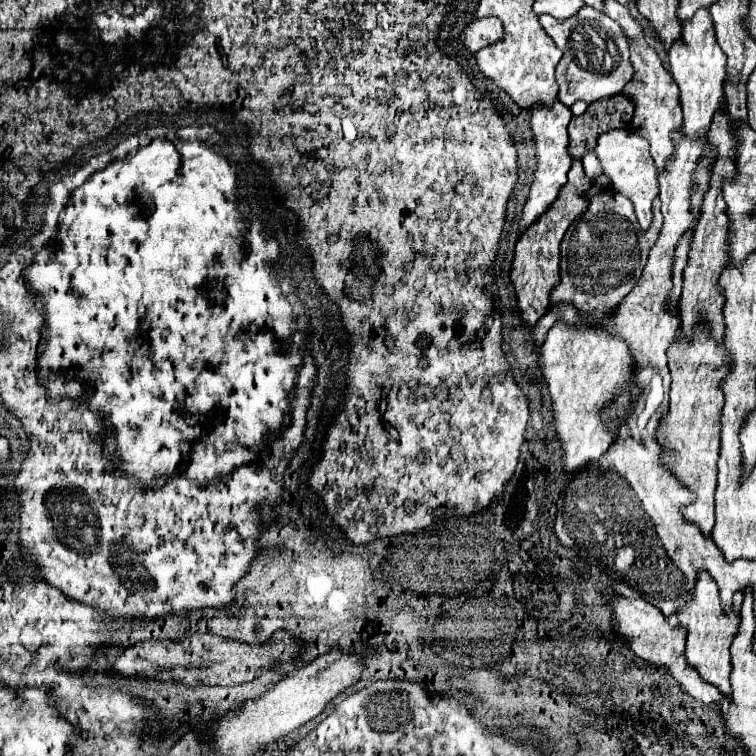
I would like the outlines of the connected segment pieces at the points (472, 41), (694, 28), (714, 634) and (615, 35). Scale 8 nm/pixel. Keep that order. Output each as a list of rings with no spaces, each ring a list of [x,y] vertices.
[[[484,17],[484,19],[476,19],[472,21],[462,35],[462,45],[468,51],[478,51],[490,43],[496,43],[498,39],[502,39],[502,23],[496,17]]]
[[[708,9],[698,11],[688,23],[682,23],[680,43],[672,43],[668,51],[670,73],[680,87],[680,105],[684,111],[684,133],[690,137],[708,133],[712,117],[716,111],[726,107],[724,101],[724,51],[716,43],[716,33],[712,27],[712,17]]]
[[[700,571],[700,575],[696,577],[696,585],[692,589],[692,601],[686,603],[680,611],[678,611],[678,619],[680,625],[688,629],[688,641],[686,641],[686,659],[688,665],[696,667],[696,671],[702,675],[704,681],[716,685],[720,689],[722,695],[730,697],[732,689],[730,689],[730,645],[736,637],[736,631],[740,627],[740,605],[742,605],[744,593],[738,591],[734,597],[734,603],[730,609],[724,609],[720,603],[720,591],[716,587],[716,581],[706,573]]]
[[[584,7],[580,9],[580,15],[574,15],[566,21],[558,21],[552,15],[540,15],[540,23],[546,27],[546,33],[562,51],[562,59],[556,69],[556,81],[560,85],[558,99],[564,105],[572,105],[578,99],[598,101],[612,97],[620,93],[632,79],[634,71],[630,63],[628,37],[622,33],[622,27],[608,15],[592,7]]]

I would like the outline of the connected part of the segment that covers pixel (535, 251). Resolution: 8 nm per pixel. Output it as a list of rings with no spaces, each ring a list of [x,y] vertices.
[[[574,159],[572,169],[568,173],[568,183],[562,187],[558,199],[552,203],[552,207],[548,207],[548,211],[544,211],[544,215],[540,215],[540,219],[536,219],[536,223],[532,223],[520,235],[520,239],[516,243],[516,253],[514,253],[514,261],[512,261],[510,279],[512,279],[512,285],[516,287],[516,293],[518,293],[520,317],[530,327],[536,325],[536,321],[542,315],[546,315],[548,309],[550,309],[550,291],[560,281],[560,269],[558,269],[560,243],[562,243],[564,233],[570,227],[570,223],[586,211],[586,207],[588,207],[586,195],[588,195],[590,187],[592,187],[592,179],[586,177],[582,161]]]

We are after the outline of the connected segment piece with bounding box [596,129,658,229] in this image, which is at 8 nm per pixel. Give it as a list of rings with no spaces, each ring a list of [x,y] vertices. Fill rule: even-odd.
[[[614,129],[600,135],[596,143],[596,153],[604,167],[604,173],[612,179],[612,187],[628,199],[632,199],[640,227],[648,229],[652,223],[652,199],[658,195],[658,171],[648,151],[648,141],[640,135],[634,135],[634,131]]]

